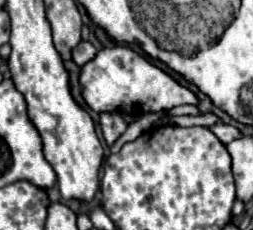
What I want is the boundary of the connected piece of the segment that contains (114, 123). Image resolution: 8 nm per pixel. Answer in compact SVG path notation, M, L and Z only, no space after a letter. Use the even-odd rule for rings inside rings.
M110 112L110 114L100 114L100 126L102 126L102 134L104 140L112 146L120 134L126 130L126 124L122 120L122 116L118 112Z

